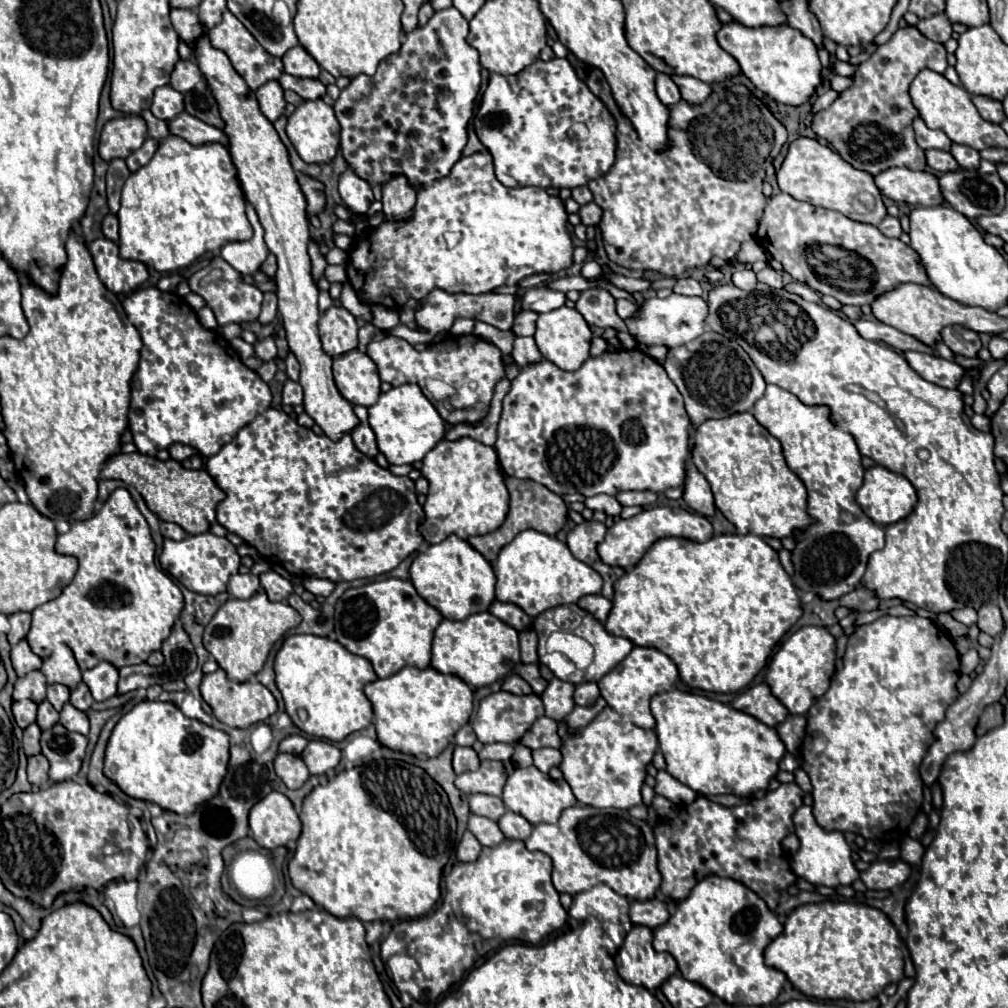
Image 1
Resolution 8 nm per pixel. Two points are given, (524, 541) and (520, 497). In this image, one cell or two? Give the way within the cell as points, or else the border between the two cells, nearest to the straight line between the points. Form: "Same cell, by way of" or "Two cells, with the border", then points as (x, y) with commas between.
Two cells, with the border (492, 565), (497, 561), (499, 552), (519, 532), (533, 529), (537, 530), (537, 532), (543, 532), (547, 536), (556, 536)

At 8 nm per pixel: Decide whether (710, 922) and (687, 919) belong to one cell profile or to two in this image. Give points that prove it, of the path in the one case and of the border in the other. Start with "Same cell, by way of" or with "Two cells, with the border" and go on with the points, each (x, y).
Same cell, by way of (693, 929)

